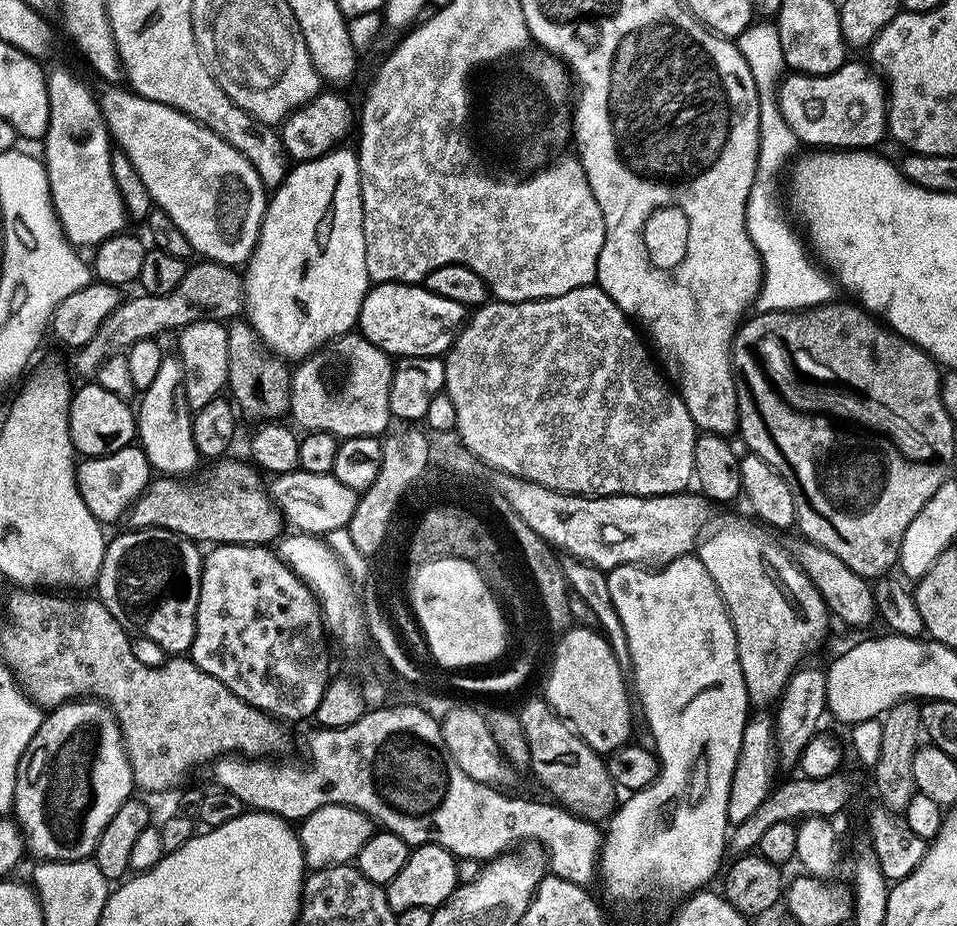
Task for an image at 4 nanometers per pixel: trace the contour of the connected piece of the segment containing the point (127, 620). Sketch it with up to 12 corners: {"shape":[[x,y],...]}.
{"shape":[[164,529],[108,545],[98,599],[125,632],[191,653],[205,553]]}

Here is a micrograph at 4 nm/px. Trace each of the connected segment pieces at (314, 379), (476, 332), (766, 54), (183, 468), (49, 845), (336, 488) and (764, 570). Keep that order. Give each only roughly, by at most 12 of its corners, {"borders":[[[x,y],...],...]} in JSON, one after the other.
{"borders":[[[341,336],[295,365],[291,419],[383,437],[393,357]],[[598,286],[475,309],[459,443],[568,496],[679,496],[698,429]],[[775,23],[738,47],[760,91],[760,161],[748,233],[764,264],[760,312],[833,303],[833,277],[780,209],[802,145],[782,118]],[[166,356],[137,411],[140,447],[162,476],[202,465],[179,359]],[[103,703],[49,711],[14,819],[40,862],[95,857],[137,791]],[[289,472],[270,495],[297,533],[347,528],[360,496],[333,475]],[[732,520],[698,559],[764,710],[823,646],[822,594],[771,531]]]}

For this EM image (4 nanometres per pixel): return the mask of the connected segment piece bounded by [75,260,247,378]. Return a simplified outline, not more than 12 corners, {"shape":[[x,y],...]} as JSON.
{"shape":[[205,260],[170,295],[125,301],[75,353],[78,375],[140,341],[247,307],[243,275]]}

